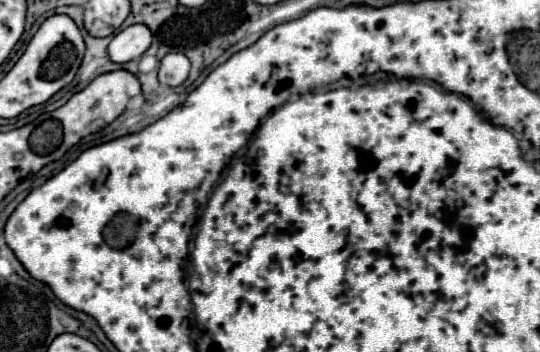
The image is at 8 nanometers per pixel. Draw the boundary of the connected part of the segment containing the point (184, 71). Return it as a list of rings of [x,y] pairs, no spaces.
[[[167,53],[167,57],[161,59],[159,83],[167,87],[177,87],[187,79],[190,68],[191,63],[183,53]]]

